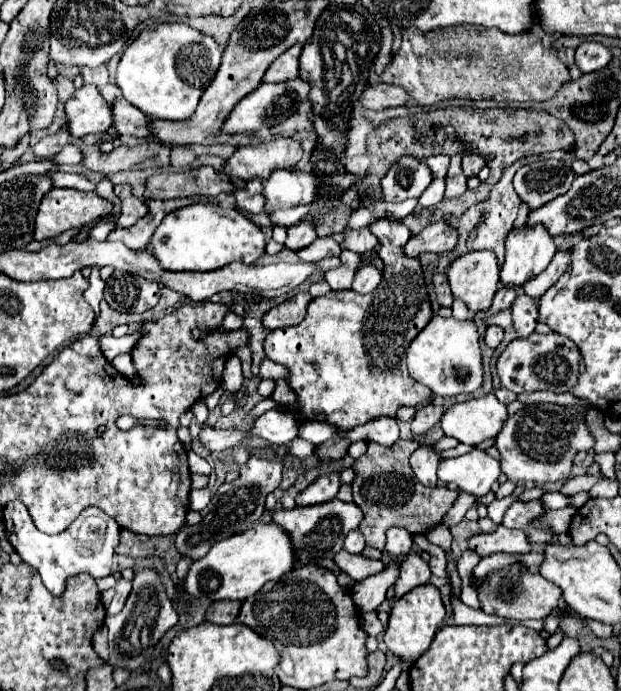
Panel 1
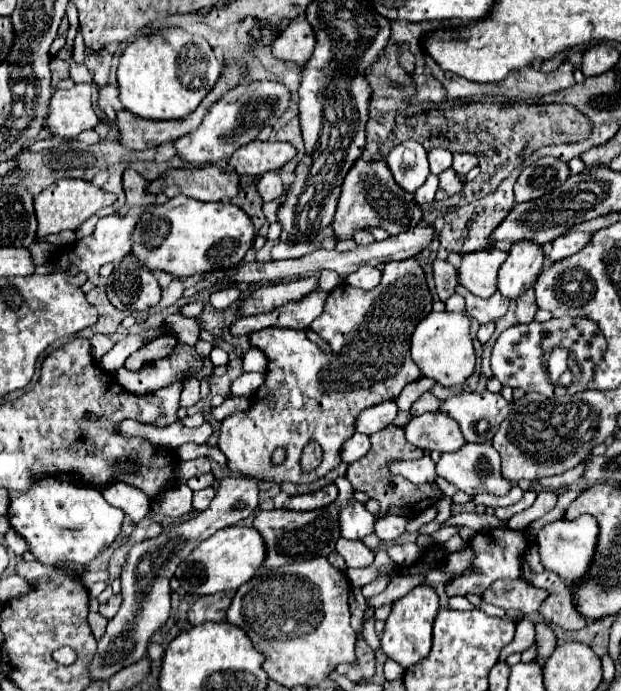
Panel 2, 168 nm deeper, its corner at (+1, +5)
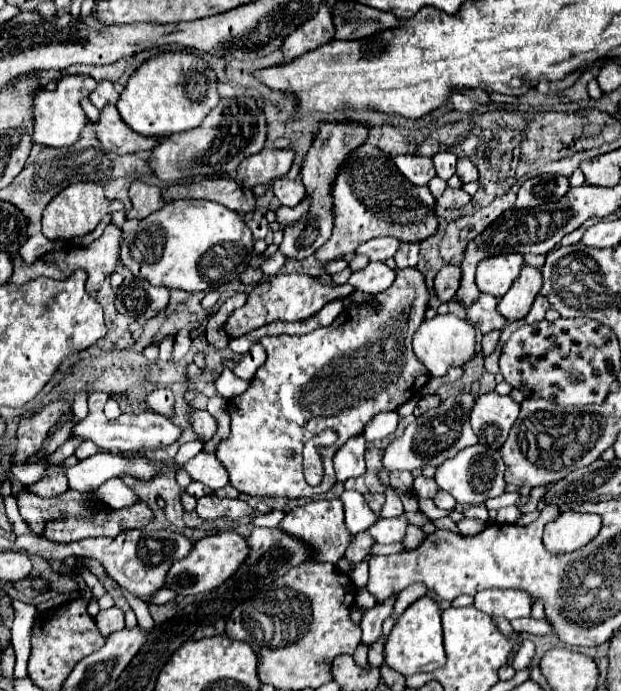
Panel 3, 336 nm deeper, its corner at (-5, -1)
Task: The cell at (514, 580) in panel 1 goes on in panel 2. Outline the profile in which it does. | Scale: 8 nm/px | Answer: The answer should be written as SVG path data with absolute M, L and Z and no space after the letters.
M498 579L482 595L486 603L492 603L502 609L518 609L524 615L538 611L546 597L546 589L538 589L524 579Z

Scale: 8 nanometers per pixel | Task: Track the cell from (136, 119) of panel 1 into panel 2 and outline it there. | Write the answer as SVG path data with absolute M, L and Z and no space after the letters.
M104 85L104 87L100 87L98 105L106 113L106 117L110 119L110 123L116 123L116 113L124 109L124 105L120 103L118 87L116 85Z

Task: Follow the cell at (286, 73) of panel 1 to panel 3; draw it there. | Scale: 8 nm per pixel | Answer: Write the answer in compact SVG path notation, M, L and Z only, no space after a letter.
M322 5L322 9L306 21L306 25L300 25L290 37L286 37L282 53L284 59L294 59L306 51L312 51L324 43L330 43L334 39L334 23L330 17L330 7Z

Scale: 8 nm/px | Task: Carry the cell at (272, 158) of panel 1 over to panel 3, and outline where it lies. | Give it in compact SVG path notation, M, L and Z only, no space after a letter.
M264 147L260 153L246 157L242 165L238 165L236 181L246 187L254 185L268 185L270 181L284 177L294 161L292 149L268 149Z

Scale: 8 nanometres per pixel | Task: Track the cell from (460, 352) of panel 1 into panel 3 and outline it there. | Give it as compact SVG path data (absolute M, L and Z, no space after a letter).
M454 313L426 319L418 327L418 333L414 333L414 353L428 367L432 377L442 377L450 367L466 365L474 355L474 327L472 323L456 317Z

